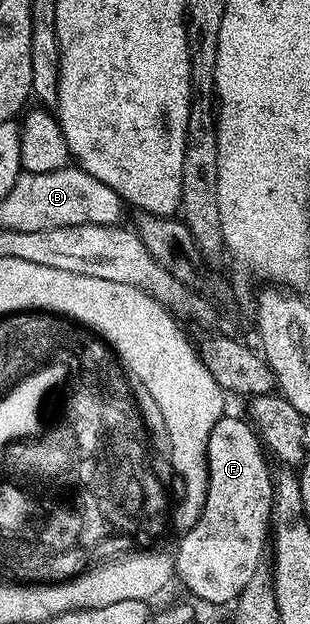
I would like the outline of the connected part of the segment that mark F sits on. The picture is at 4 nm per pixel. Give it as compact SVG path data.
M230 413L223 414L208 437L206 464L208 465L208 493L204 509L194 527L183 530L178 552L173 552L174 574L177 582L182 582L194 599L203 599L219 605L233 604L244 585L250 580L257 565L263 560L262 549L267 548L268 532L272 527L274 513L274 480L272 467L266 464L267 452L264 450L258 432L245 418L237 419Z

